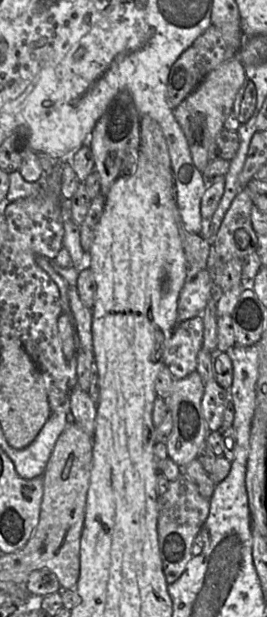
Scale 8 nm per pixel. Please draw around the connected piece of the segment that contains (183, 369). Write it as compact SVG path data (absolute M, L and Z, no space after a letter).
M201 316L178 323L167 344L165 365L174 379L183 379L197 369L197 355L203 346L203 319Z

